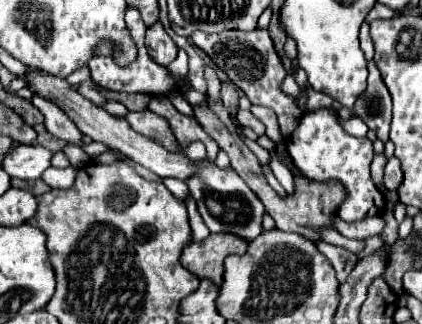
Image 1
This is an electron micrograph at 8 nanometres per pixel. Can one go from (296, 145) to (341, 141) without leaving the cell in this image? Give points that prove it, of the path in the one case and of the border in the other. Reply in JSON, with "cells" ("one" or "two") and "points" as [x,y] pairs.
{"cells":"one","points":[[305,148]]}

